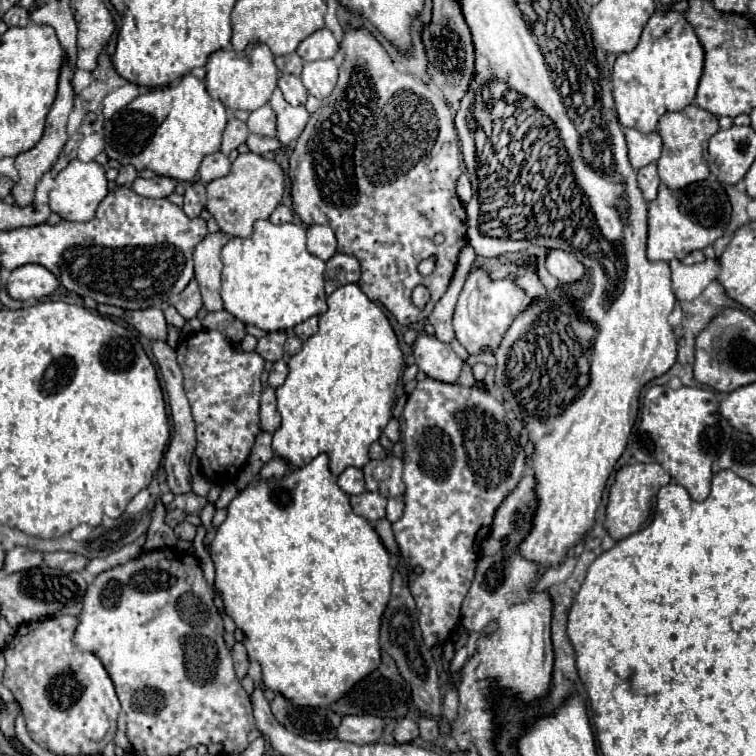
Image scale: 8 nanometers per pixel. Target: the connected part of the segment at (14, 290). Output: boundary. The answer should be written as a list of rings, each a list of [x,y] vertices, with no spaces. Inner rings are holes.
[[[25,264],[11,270],[7,292],[15,300],[41,300],[59,288],[59,278],[39,264]]]

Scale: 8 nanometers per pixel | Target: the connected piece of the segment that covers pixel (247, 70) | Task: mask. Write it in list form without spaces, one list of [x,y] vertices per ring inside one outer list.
[[[249,44],[243,52],[233,52],[233,50],[217,50],[209,56],[207,60],[207,76],[205,76],[205,86],[207,92],[215,98],[221,100],[227,108],[231,110],[247,110],[253,112],[261,108],[263,104],[269,102],[275,82],[277,82],[277,66],[273,62],[273,54],[265,44]]]

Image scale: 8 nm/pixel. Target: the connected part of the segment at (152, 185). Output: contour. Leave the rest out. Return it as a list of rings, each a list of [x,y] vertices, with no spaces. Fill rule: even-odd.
[[[153,176],[149,180],[137,178],[131,188],[145,198],[165,198],[175,192],[175,180],[169,176]]]

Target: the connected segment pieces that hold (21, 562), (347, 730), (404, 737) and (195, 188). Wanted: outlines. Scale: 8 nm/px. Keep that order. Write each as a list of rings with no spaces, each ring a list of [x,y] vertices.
[[[17,546],[11,552],[7,552],[5,556],[5,572],[21,572],[21,570],[29,570],[29,568],[37,568],[39,564],[43,564],[43,552],[39,550],[29,550],[25,546]]]
[[[343,716],[337,738],[353,744],[375,744],[385,730],[385,720],[379,716]]]
[[[403,718],[403,720],[395,726],[395,732],[393,732],[393,738],[395,738],[397,744],[413,742],[417,736],[419,736],[419,728],[417,728],[417,722],[411,720],[411,718]]]
[[[199,182],[191,184],[187,188],[187,192],[185,192],[185,204],[183,204],[183,212],[187,214],[187,218],[199,216],[201,210],[203,210],[203,206],[205,206],[205,200],[207,200],[205,186],[199,184]]]

